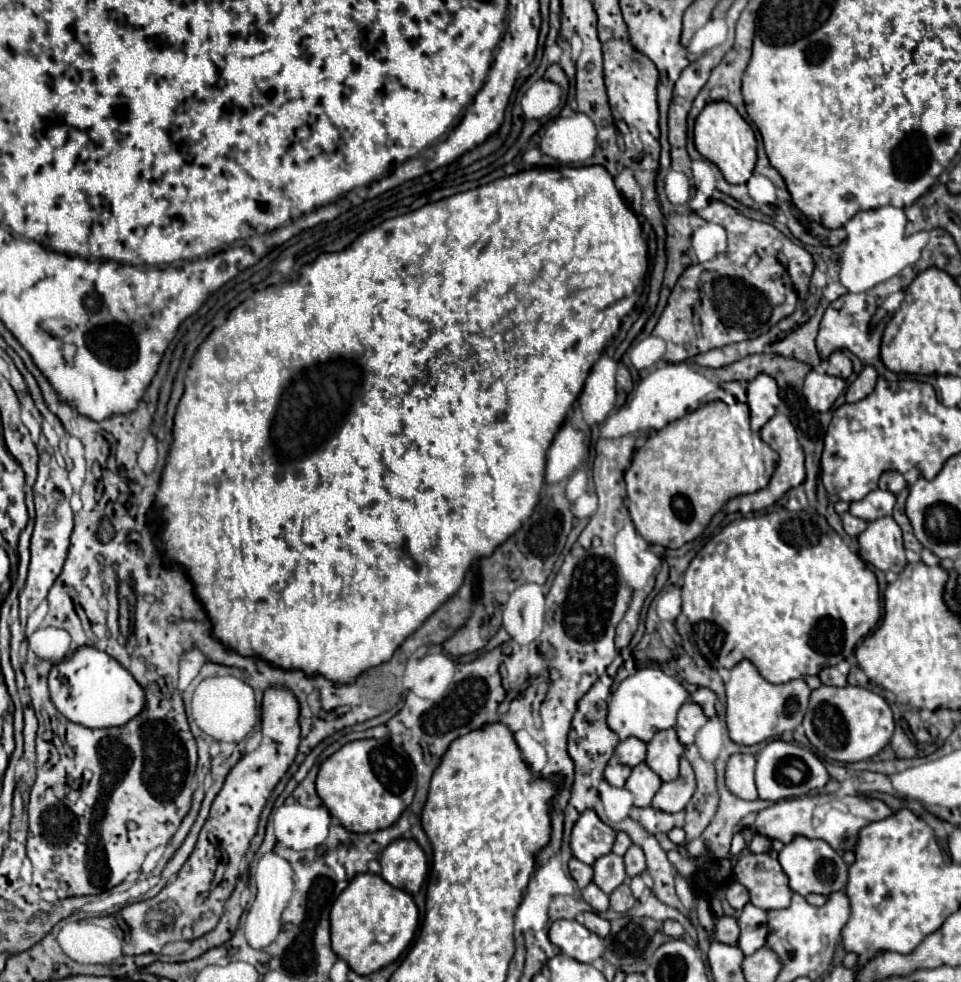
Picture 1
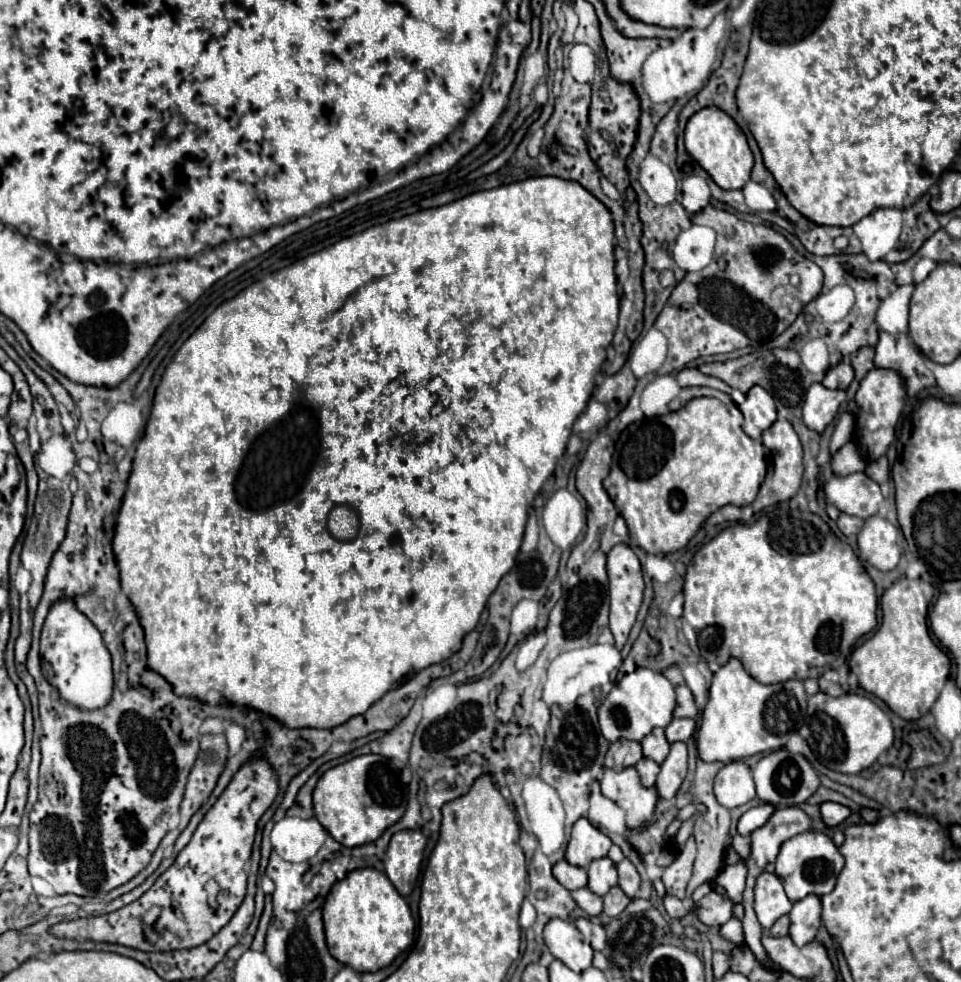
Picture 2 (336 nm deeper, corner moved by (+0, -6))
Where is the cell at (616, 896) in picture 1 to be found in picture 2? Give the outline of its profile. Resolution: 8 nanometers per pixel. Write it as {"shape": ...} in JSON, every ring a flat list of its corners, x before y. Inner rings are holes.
{"shape":[[612,887,612,889,602,897,602,901,604,901,604,915,608,915,608,917,620,915,620,913,626,909,626,905,630,903,630,899,626,897,626,893,624,893,620,887]]}

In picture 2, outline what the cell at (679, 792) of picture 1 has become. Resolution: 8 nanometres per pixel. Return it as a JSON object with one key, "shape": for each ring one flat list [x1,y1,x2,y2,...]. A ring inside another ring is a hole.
{"shape":[[672,743,666,761,660,765,660,775,656,779,656,789,662,799,672,799,680,789,688,771,688,751,686,743]]}

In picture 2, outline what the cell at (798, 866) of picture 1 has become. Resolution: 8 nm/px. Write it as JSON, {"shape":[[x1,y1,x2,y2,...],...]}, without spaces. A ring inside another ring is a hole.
{"shape":[[806,831,796,837,790,837,782,843,778,859,776,859,776,875,784,883,784,891,792,903,804,899,806,895,826,895,834,889,836,877,844,867,844,857,830,837,818,831]]}

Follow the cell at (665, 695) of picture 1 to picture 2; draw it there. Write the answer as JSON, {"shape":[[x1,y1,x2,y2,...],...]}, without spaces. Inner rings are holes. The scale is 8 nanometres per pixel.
{"shape":[[638,667,634,673,624,675,598,707,600,731,610,743,618,739,642,741,654,727,666,727,670,723,674,707,676,693,672,683,660,671]]}

